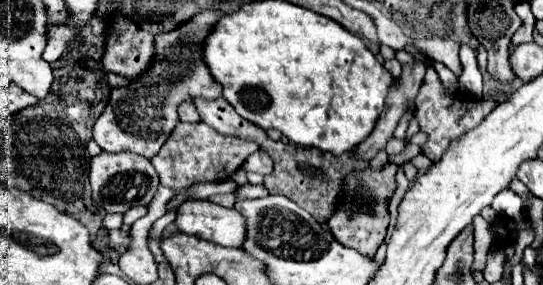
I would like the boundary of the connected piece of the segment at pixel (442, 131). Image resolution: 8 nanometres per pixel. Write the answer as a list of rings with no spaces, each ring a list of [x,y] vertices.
[[[428,64],[426,68],[426,76],[414,104],[416,104],[416,120],[420,124],[420,130],[428,134],[428,142],[422,146],[422,154],[426,154],[432,162],[440,160],[440,156],[454,138],[460,138],[464,132],[476,128],[496,108],[496,102],[490,98],[480,98],[474,102],[470,96],[464,96],[464,100],[456,100],[454,94],[446,92],[432,64]]]

